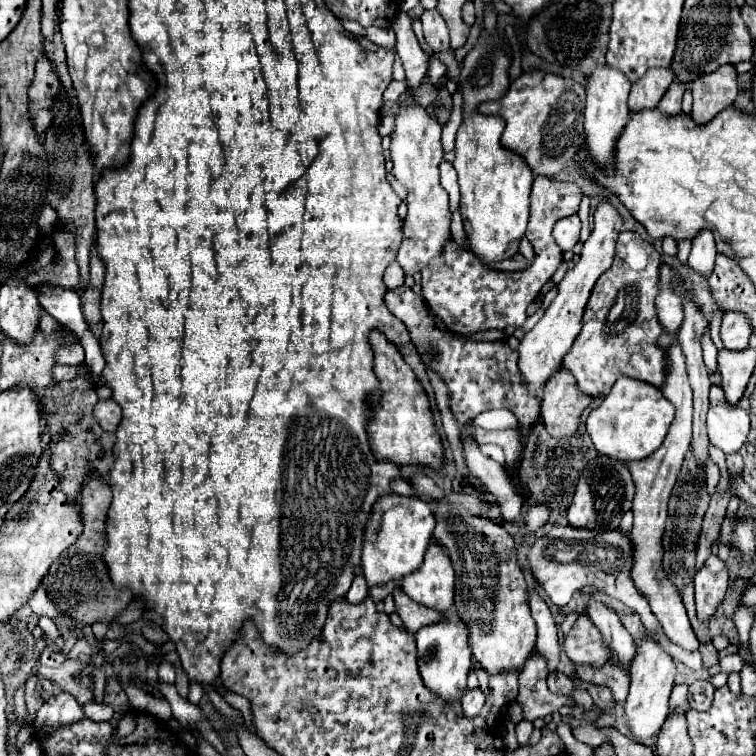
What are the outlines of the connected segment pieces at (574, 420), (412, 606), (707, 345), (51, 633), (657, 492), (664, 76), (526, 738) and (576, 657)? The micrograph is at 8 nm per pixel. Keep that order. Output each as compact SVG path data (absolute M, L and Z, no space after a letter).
M560 369L544 387L542 395L542 421L546 431L556 439L574 437L578 431L580 415L590 405L590 397L576 389L574 377Z
M394 591L392 595L394 595L394 603L396 603L396 613L402 619L404 629L410 631L410 633L416 633L422 627L440 623L444 619L442 613L432 611L432 609L426 609L426 607L414 603L404 591Z
M710 337L704 339L702 349L704 349L704 363L706 363L706 369L708 369L708 375L712 375L714 369L716 369L716 355L718 355L718 349L714 347L714 343L712 343Z
M40 617L39 618L39 626L44 631L44 634L52 641L54 642L57 647L62 650L64 647L64 640L60 636L60 633L55 625L55 623L46 617Z
M678 343L668 347L668 377L666 377L666 383L662 385L662 393L676 409L674 421L670 425L670 431L668 431L664 443L650 457L626 463L630 473L632 473L634 485L636 485L636 495L634 495L634 505L632 505L632 513L634 513L632 579L634 579L636 587L640 589L640 593L648 599L650 609L658 617L668 639L686 651L698 651L700 643L690 627L680 593L668 581L668 577L664 575L664 569L662 569L662 533L664 533L664 523L668 517L668 499L670 499L670 491L676 483L678 471L682 467L684 455L688 453L690 437L692 437L692 389L690 389L686 367L684 367L684 355L682 355Z
M650 69L646 77L642 77L638 83L632 83L628 97L630 111L638 113L642 109L654 109L668 91L672 81L674 75L670 73L670 69Z
M520 721L516 725L516 735L518 735L518 743L520 745L530 745L530 735L532 735L534 725L530 721Z
M578 617L578 623L564 637L564 653L574 663L602 665L608 661L608 651L602 645L600 631L588 617Z

